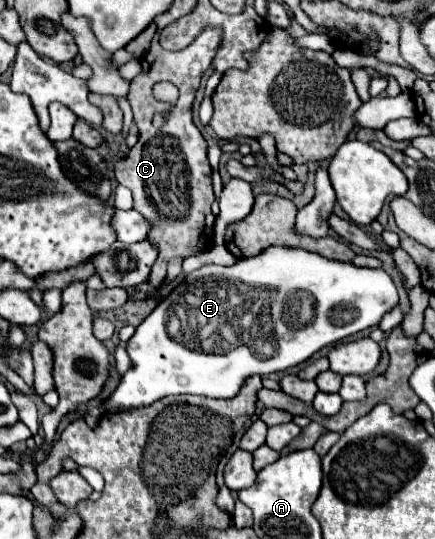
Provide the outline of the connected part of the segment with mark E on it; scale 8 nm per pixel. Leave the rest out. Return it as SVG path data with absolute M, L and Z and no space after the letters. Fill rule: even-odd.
M269 247L259 257L239 259L233 267L205 265L185 275L185 281L153 309L127 341L131 369L123 375L109 401L103 403L105 411L145 407L157 399L179 393L229 399L237 395L247 377L269 375L299 365L329 343L377 327L383 315L397 305L399 293L385 269L367 269L353 263L331 261L303 249ZM171 321L179 321L175 331L169 331Z

